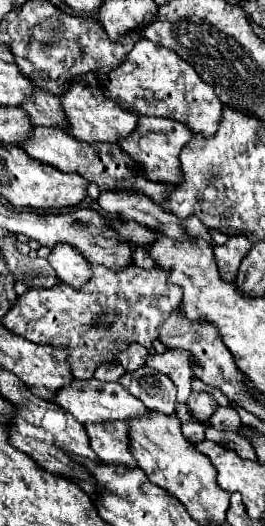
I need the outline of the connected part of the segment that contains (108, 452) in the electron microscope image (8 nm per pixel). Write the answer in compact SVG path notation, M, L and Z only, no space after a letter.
M117 421L111 425L85 425L85 429L91 439L91 449L103 463L137 467L135 457L131 457L129 451L127 423Z

